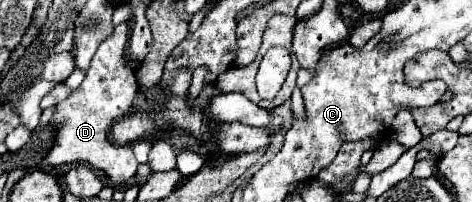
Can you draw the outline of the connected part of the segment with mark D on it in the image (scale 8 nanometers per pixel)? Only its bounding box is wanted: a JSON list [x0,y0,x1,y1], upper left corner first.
[47,23,137,185]

